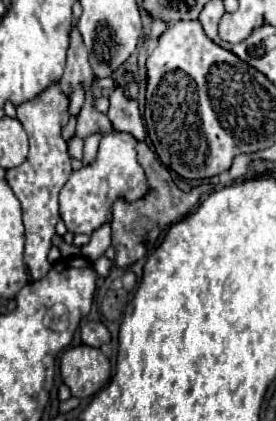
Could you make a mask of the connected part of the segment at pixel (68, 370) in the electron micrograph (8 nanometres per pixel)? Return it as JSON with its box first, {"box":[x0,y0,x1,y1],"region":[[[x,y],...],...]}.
{"box":[59,345,112,399],"region":[[[89,345],[67,349],[61,357],[59,369],[71,395],[79,399],[95,395],[112,376],[111,364],[105,353]]]}

